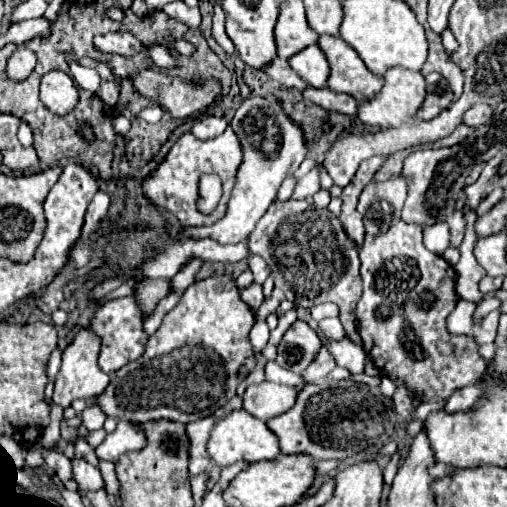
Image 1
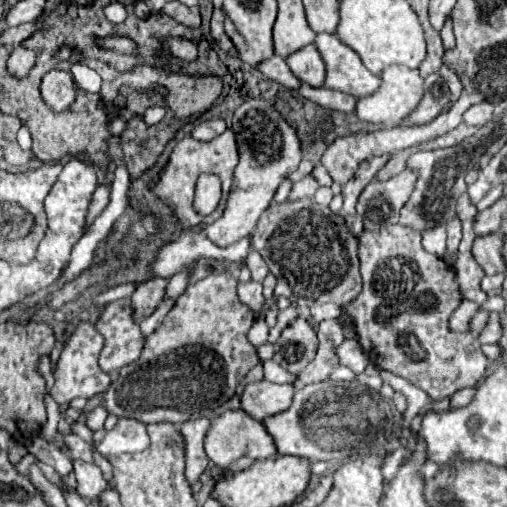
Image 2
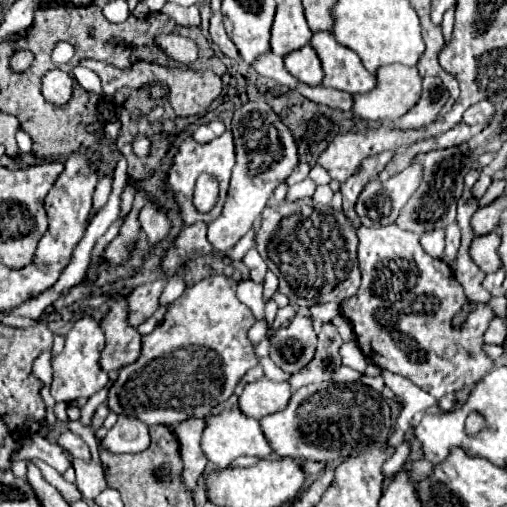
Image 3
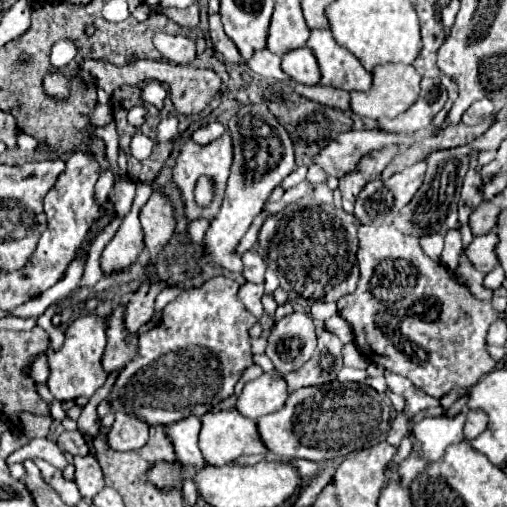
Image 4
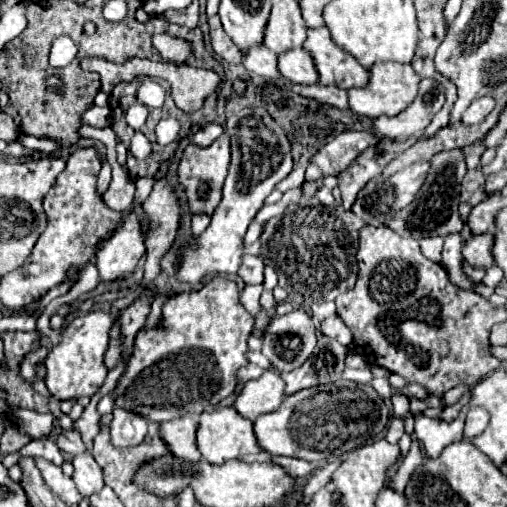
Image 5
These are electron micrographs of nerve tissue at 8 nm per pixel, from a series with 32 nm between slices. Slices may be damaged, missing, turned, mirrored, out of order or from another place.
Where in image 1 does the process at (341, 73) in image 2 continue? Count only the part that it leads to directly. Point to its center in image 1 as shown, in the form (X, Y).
(349, 74)

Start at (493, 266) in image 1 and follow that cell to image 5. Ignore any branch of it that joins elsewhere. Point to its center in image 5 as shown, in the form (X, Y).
(479, 252)

